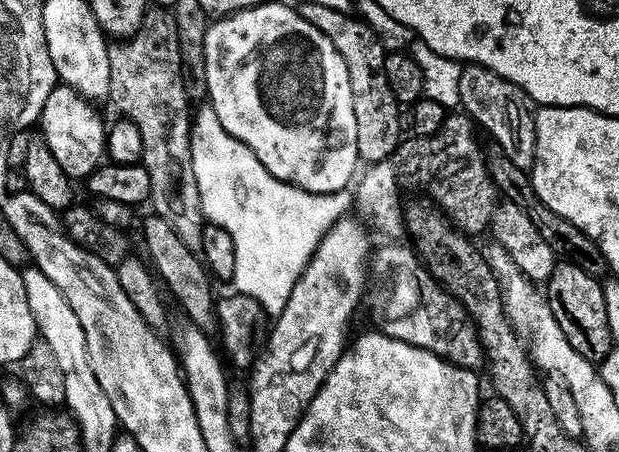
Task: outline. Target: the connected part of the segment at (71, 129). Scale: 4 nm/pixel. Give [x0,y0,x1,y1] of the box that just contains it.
[40,83,107,179]

